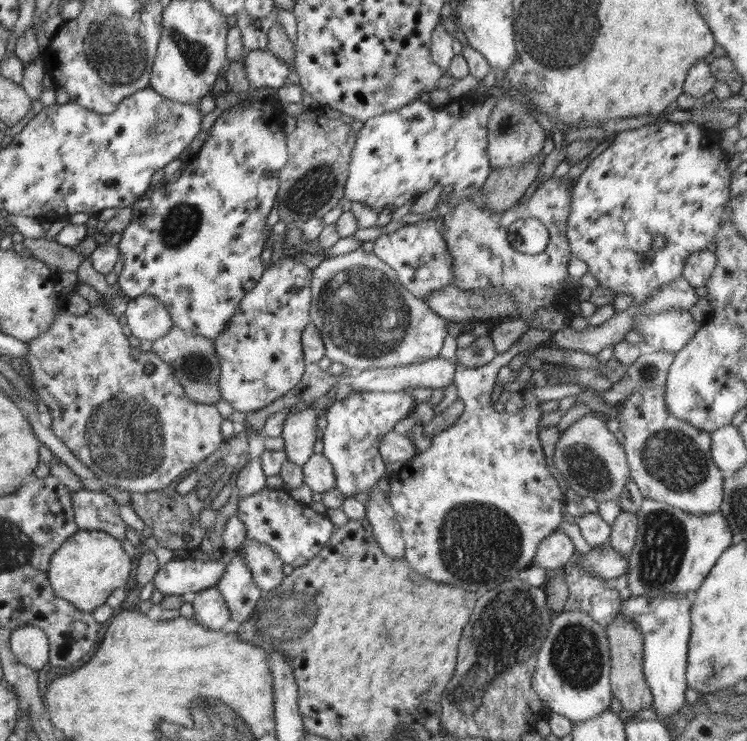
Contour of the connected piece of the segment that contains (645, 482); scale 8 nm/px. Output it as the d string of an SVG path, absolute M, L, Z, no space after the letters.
M665 385L641 388L621 401L618 410L620 431L624 434L623 448L630 467L630 479L639 488L644 499L662 502L688 514L716 514L724 502L724 475L711 456L711 433L692 428L685 420L674 416L666 406Z

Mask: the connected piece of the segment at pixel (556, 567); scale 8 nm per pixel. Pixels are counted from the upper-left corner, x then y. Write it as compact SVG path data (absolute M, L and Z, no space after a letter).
M556 530L540 541L533 565L546 569L548 573L562 571L574 554L574 543L562 530Z

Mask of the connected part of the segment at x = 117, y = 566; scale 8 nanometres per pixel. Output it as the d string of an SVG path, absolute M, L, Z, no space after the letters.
M79 529L52 555L48 580L56 596L82 612L91 613L107 601L114 589L126 588L132 572L131 562L121 542L110 533Z

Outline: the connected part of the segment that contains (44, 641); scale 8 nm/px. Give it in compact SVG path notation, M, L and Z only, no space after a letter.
M26 625L11 630L9 643L14 656L36 672L49 662L48 637L37 626Z

